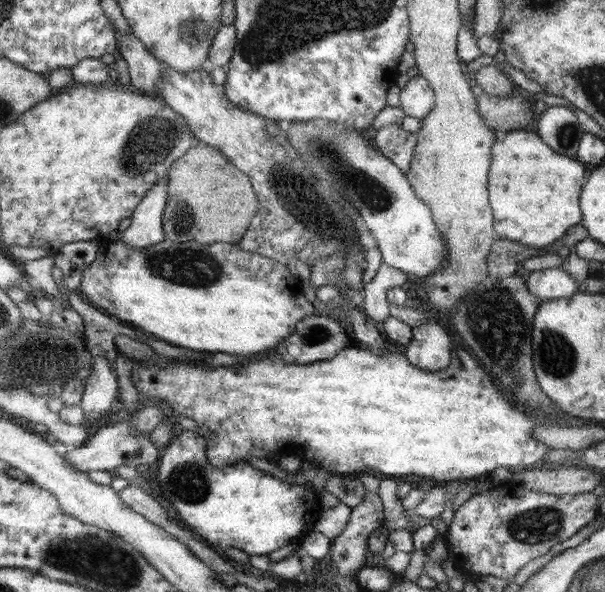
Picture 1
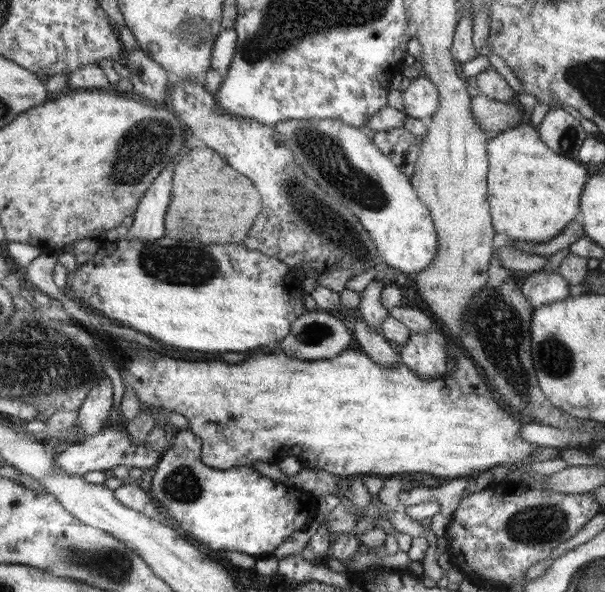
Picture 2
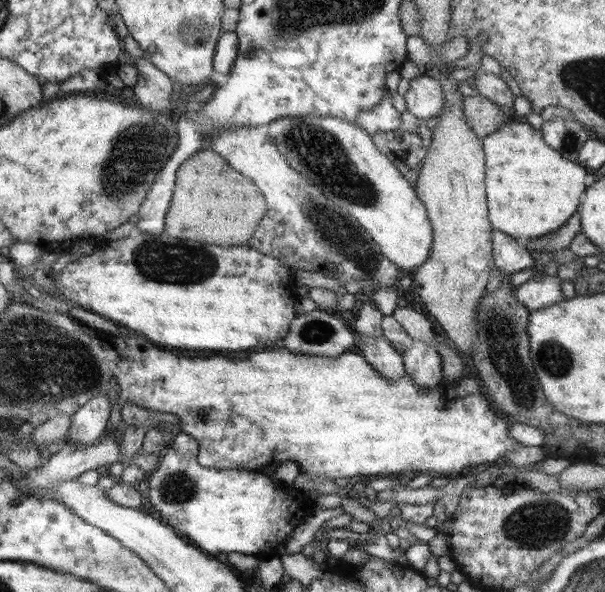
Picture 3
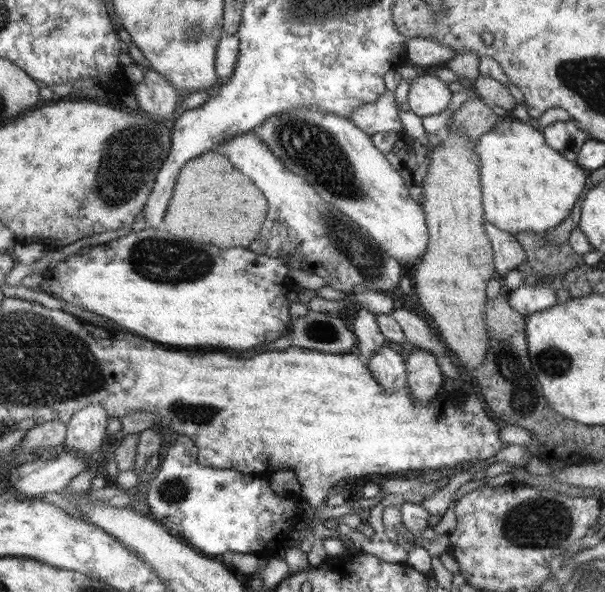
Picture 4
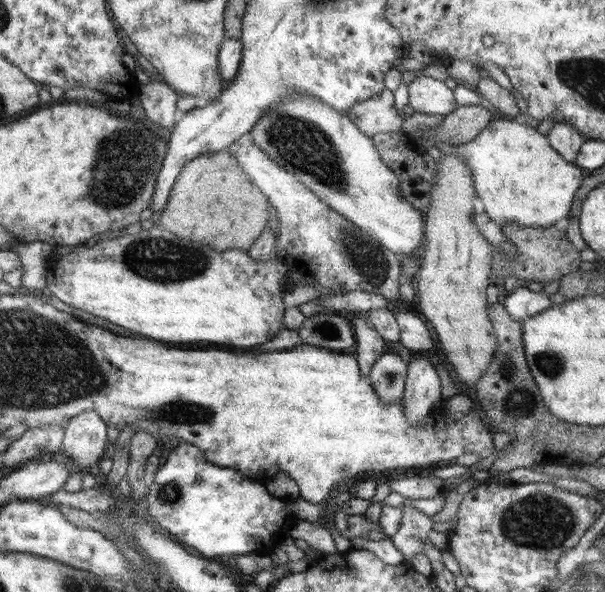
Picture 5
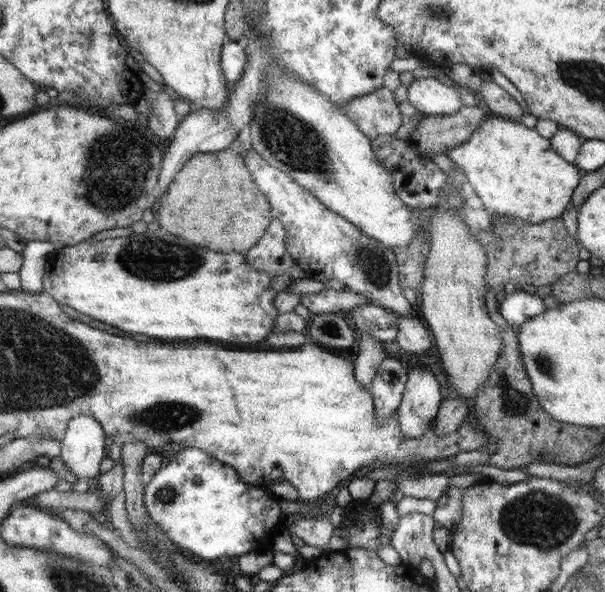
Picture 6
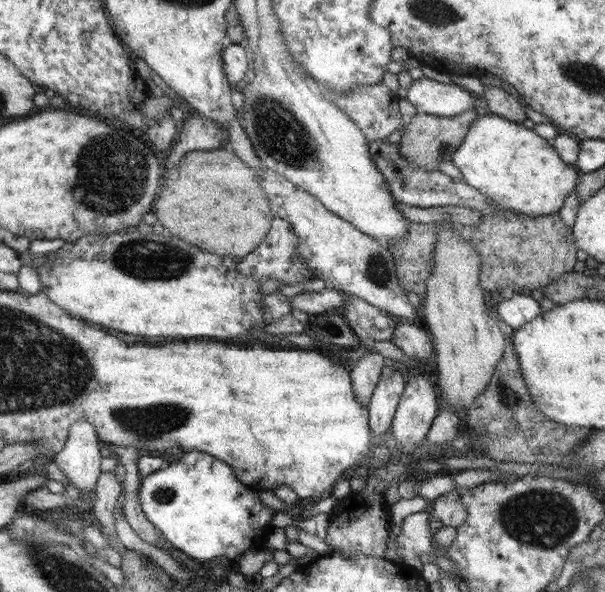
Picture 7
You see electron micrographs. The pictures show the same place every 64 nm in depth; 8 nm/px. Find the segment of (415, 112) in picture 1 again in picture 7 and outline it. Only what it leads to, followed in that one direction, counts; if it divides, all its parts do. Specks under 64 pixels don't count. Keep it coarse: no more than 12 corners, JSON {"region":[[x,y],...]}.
{"region":[[423,76],[406,98],[418,113],[446,116],[472,110],[476,100],[460,85]]}

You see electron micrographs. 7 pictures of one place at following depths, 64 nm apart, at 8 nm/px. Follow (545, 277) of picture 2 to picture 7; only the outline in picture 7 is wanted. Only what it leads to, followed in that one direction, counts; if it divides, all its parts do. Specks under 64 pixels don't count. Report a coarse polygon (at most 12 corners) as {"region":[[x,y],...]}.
{"region":[[519,291],[498,304],[499,318],[513,331],[542,312]]}

